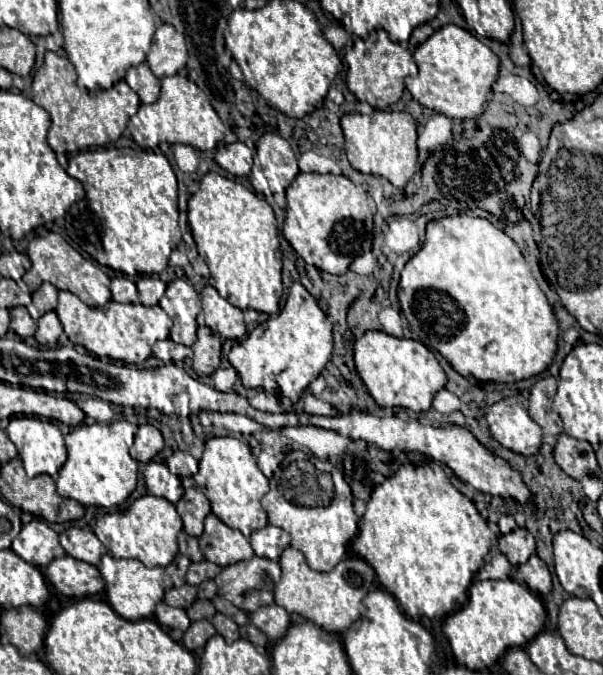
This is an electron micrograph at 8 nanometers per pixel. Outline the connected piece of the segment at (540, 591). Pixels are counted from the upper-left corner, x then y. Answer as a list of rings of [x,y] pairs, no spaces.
[[[531,555],[527,563],[517,567],[517,581],[525,583],[533,593],[541,597],[551,591],[551,573],[537,555]]]

